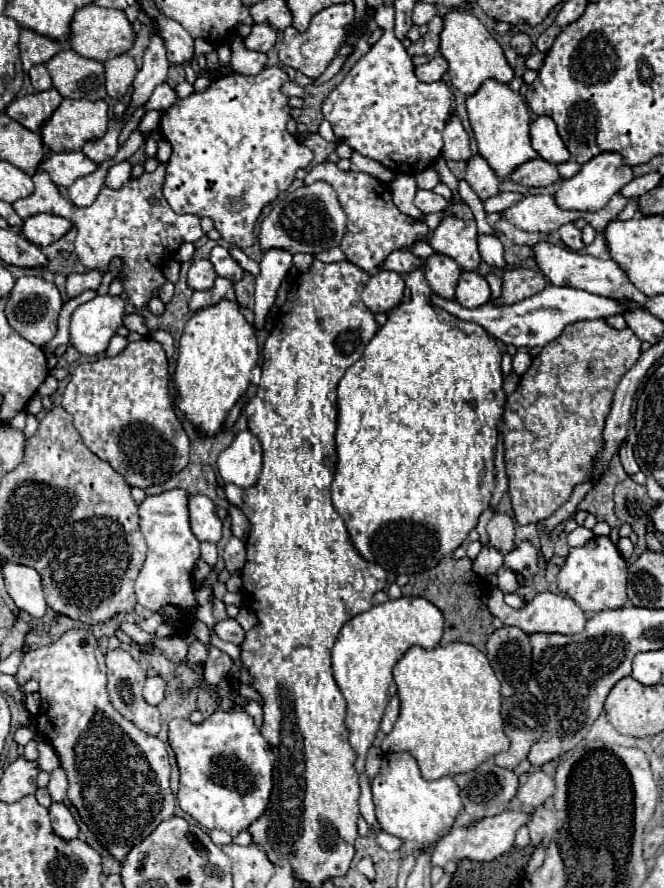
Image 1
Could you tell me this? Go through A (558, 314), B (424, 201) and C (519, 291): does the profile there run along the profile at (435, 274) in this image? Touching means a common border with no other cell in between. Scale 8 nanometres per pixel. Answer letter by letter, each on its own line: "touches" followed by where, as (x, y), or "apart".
A: touches (441, 296)
B: apart
C: apart

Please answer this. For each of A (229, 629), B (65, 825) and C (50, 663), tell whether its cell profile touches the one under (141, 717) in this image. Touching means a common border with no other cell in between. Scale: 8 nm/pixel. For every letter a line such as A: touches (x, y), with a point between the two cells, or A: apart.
A: apart
B: apart
C: touches (116, 709)

